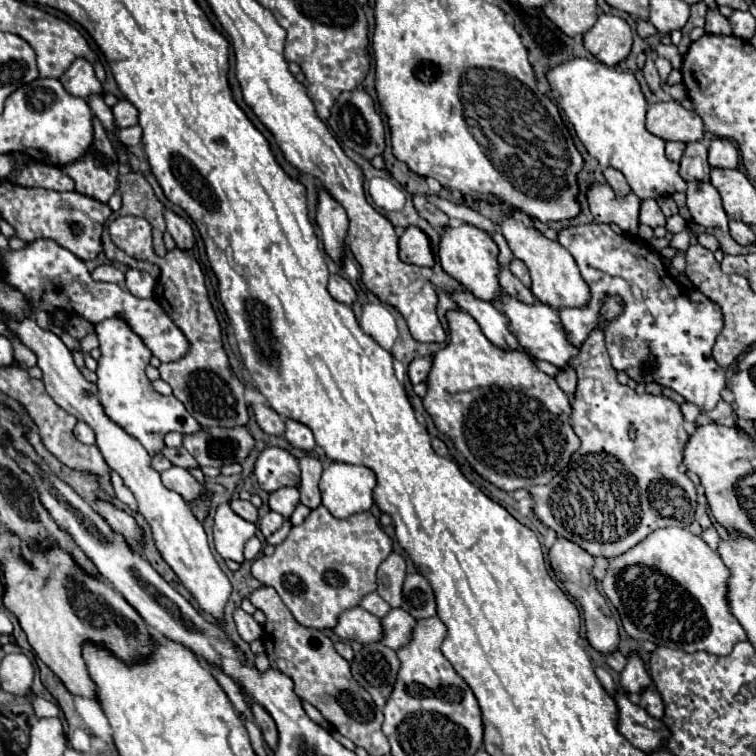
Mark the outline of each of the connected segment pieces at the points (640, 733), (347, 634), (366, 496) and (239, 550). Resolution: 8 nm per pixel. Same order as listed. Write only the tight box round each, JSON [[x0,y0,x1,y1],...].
[[613,692,665,752],[333,606,383,644],[319,462,375,518],[213,504,255,562]]

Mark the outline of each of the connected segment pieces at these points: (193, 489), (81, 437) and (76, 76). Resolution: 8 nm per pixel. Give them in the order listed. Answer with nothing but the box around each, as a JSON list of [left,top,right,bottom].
[[161,466,203,502],[75,422,95,444],[61,58,101,100]]

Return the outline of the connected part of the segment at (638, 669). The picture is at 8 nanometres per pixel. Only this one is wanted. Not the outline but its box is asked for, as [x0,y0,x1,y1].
[621,654,651,694]

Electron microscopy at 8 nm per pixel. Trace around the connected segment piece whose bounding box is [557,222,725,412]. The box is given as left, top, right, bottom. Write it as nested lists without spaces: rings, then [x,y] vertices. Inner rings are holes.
[[[591,222],[583,226],[561,228],[557,238],[563,238],[563,248],[567,248],[575,258],[581,276],[591,290],[591,300],[585,306],[557,310],[567,340],[573,346],[583,344],[585,336],[589,336],[589,332],[601,324],[599,320],[601,298],[605,294],[619,294],[625,302],[623,314],[617,320],[605,324],[605,342],[613,368],[627,372],[627,376],[633,378],[635,382],[657,382],[661,386],[667,386],[677,394],[681,394],[685,400],[697,404],[701,412],[713,410],[721,400],[721,390],[725,388],[725,368],[721,368],[711,356],[715,338],[723,328],[723,316],[717,304],[713,304],[711,300],[691,302],[689,296],[685,296],[679,290],[675,280],[671,280],[661,256],[647,242],[629,234],[615,234],[607,224]],[[633,290],[639,290],[639,296],[635,296]]]

